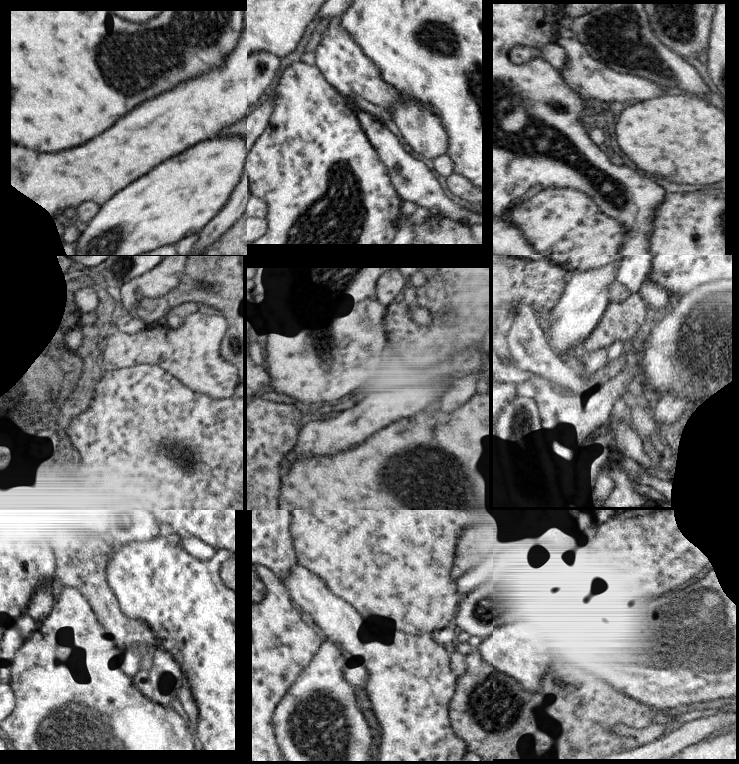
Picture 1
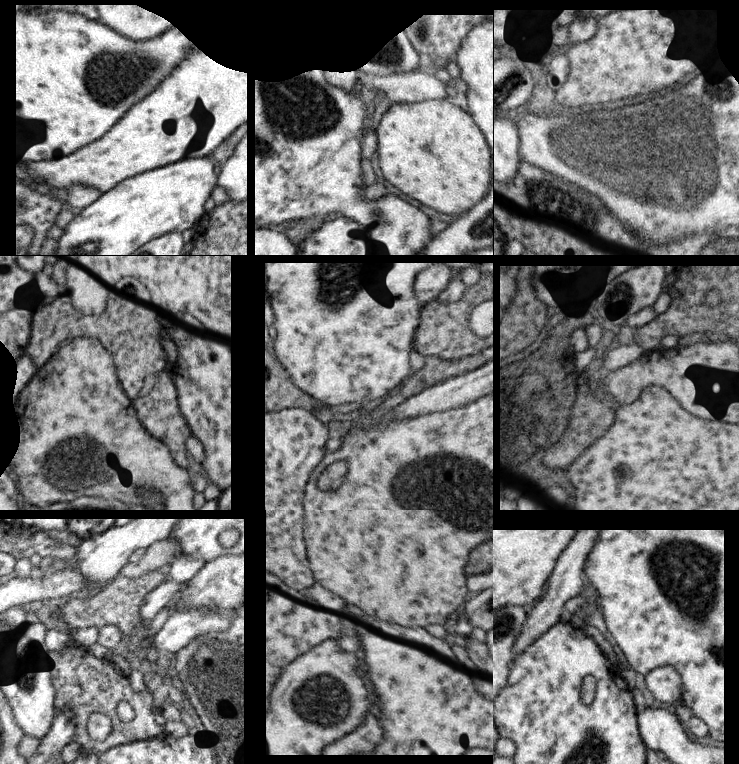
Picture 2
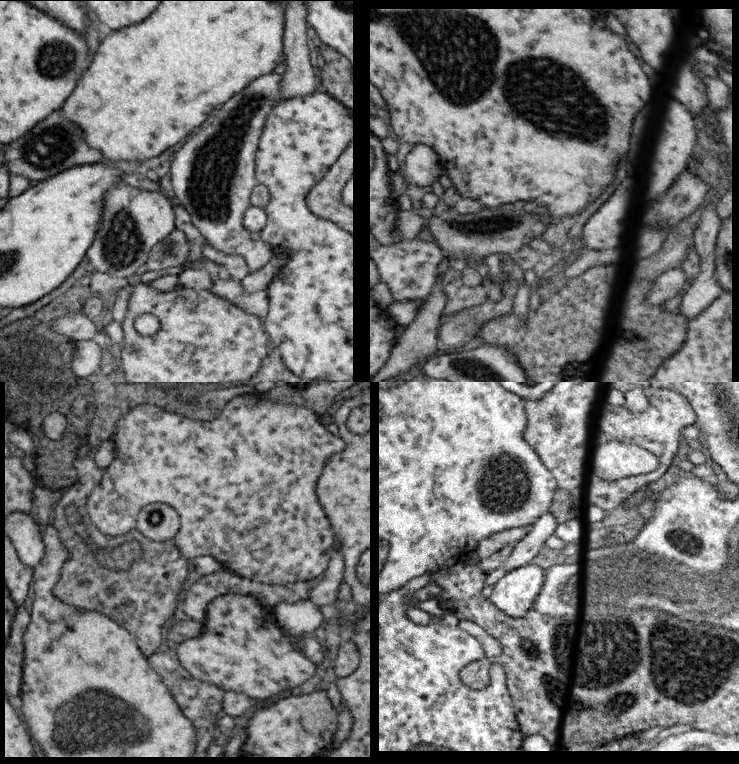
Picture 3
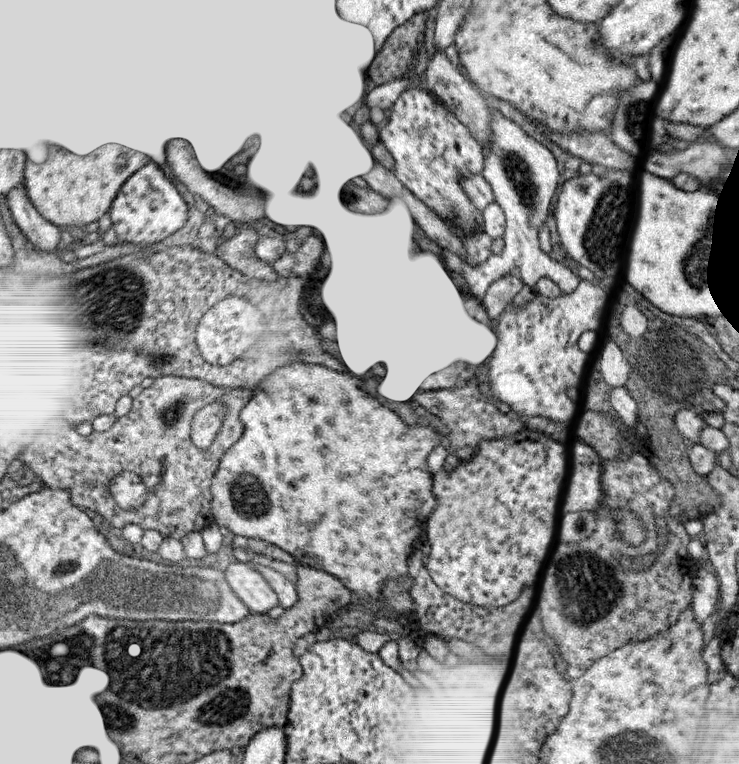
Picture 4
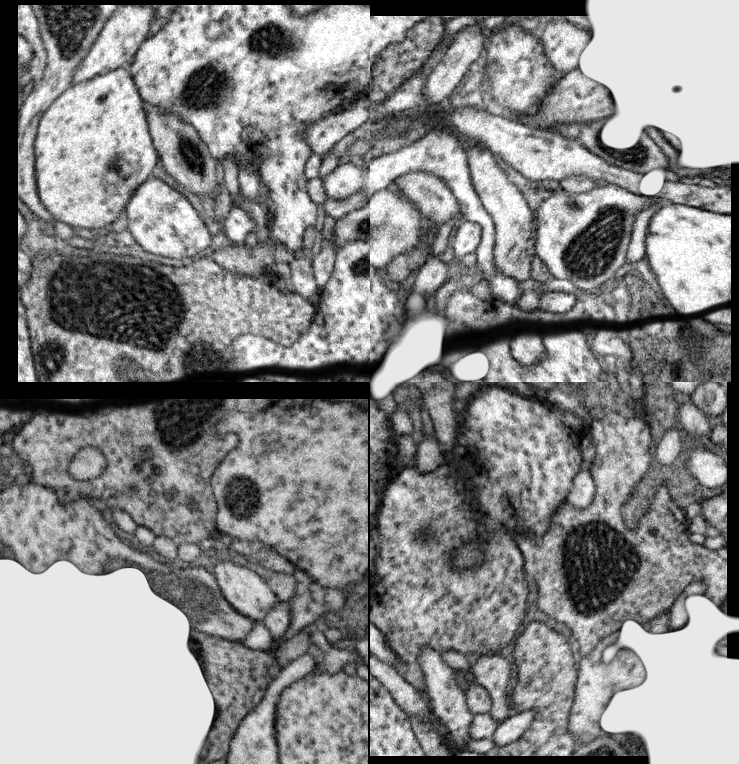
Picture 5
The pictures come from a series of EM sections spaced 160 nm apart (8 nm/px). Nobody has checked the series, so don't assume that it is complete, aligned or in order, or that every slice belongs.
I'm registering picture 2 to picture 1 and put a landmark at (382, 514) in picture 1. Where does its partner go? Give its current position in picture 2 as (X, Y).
(385, 523)

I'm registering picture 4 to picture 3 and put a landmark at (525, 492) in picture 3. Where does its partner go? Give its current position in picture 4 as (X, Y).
(233, 502)

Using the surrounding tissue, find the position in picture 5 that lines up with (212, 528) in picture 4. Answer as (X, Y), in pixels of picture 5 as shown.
(207, 534)

